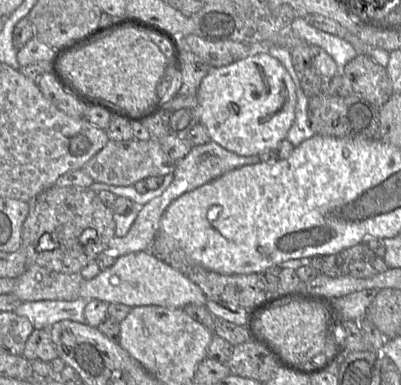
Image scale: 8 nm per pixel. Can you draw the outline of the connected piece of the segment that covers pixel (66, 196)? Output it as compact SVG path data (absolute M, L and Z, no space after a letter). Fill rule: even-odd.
M56 186L44 190L29 201L29 212L22 226L21 250L29 263L36 263L49 270L73 274L80 271L103 251L115 235L113 211L104 205L98 193L89 187Z

